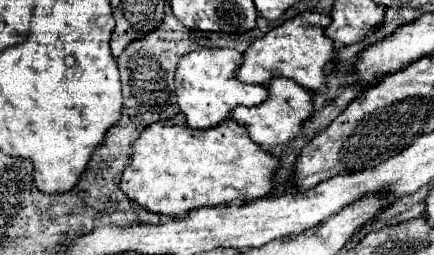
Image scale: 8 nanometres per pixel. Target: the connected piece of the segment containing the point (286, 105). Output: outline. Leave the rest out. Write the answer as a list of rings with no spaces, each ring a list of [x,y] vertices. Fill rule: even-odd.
[[[272,79],[268,83],[268,99],[258,107],[236,107],[232,111],[232,119],[248,129],[254,143],[258,143],[262,149],[268,149],[296,139],[302,131],[302,125],[310,119],[312,107],[314,95],[310,89],[296,85],[292,79]]]

